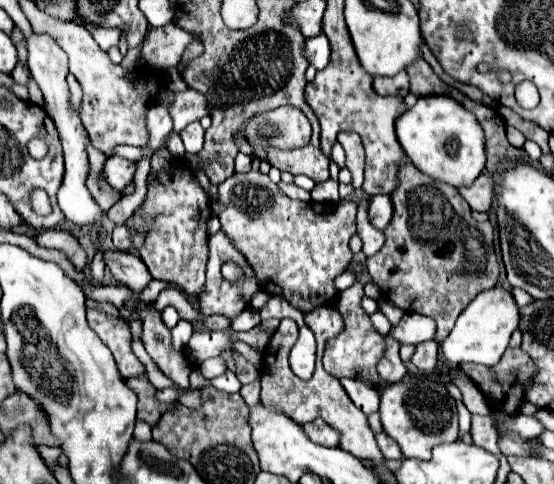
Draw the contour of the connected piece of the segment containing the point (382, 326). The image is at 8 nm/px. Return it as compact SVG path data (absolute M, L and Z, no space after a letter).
M377 310L374 314L370 315L370 320L374 328L376 328L381 335L387 335L391 330L392 325L380 310Z

